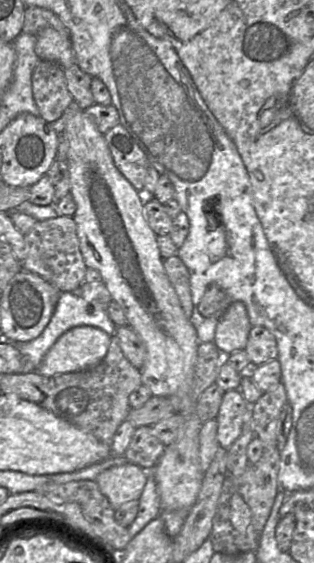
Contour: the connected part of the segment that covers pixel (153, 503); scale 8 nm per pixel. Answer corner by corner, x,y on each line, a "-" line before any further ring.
152,470
147,472
147,481
137,502
137,516
128,527
131,538
136,536
149,522
159,516
161,512
160,497

